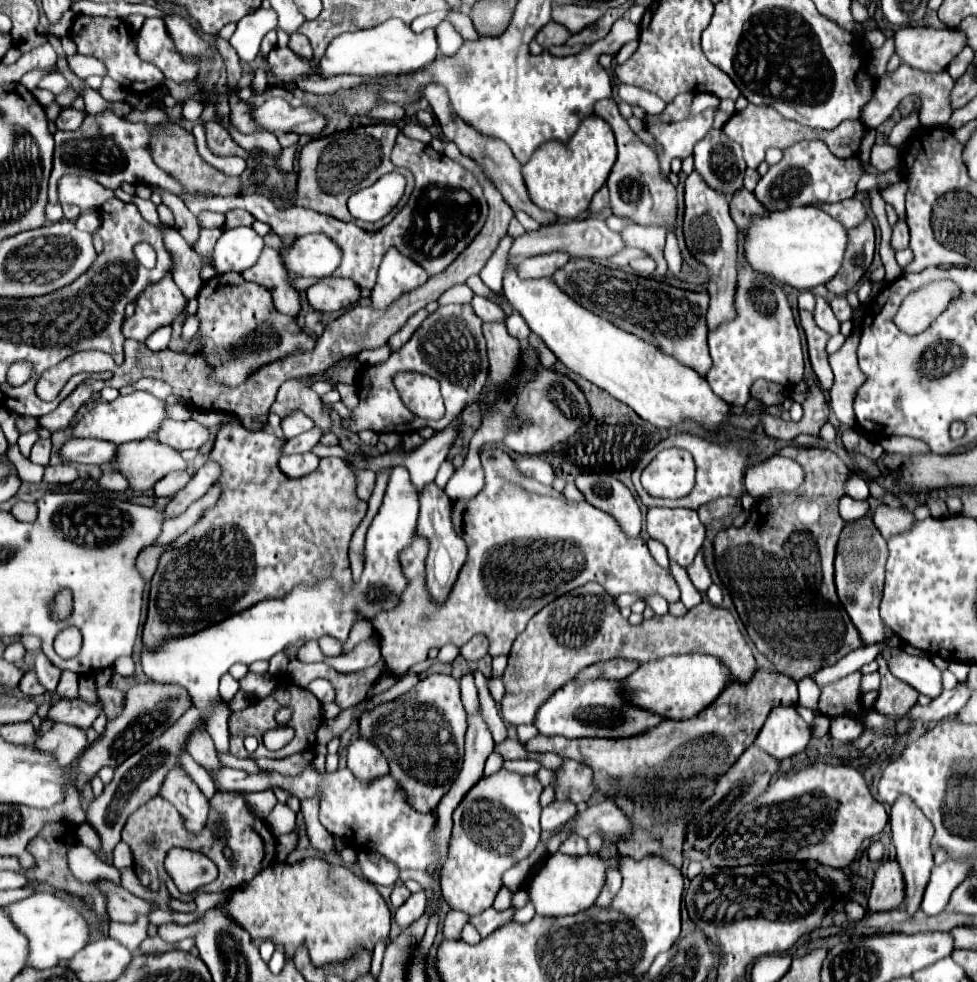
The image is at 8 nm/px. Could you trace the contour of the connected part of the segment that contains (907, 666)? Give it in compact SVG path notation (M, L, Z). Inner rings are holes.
M901 652L891 658L889 670L893 676L929 698L937 698L943 692L941 670L935 668L935 664L925 656L911 656Z

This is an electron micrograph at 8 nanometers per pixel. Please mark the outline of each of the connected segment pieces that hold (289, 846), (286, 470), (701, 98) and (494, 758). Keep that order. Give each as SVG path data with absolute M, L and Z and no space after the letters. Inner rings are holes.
M294 832L277 837L276 858L277 861L285 861L295 849L298 837Z
M313 452L295 454L295 456L283 456L283 458L279 460L279 468L281 468L283 474L287 474L289 478L307 476L309 472L315 470L317 464L319 464L319 458L317 458Z
M695 94L693 102L691 102L691 108L689 108L689 118L701 114L709 106L719 106L719 98L711 96L711 94Z
M491 752L485 762L484 775L489 776L493 774L493 772L497 772L497 770L503 766L503 762L505 762L505 760L503 760L501 754L497 754L497 752Z

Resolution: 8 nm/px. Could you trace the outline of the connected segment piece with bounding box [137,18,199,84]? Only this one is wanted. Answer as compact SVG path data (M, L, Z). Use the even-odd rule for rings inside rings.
M147 18L145 24L139 30L137 36L137 50L139 58L155 64L167 80L173 80L177 84L193 82L197 76L197 64L185 62L179 52L173 46L173 40L169 40L169 34L165 30L165 22L161 18Z

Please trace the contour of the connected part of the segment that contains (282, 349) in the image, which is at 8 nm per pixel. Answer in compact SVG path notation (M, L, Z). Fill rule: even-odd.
M237 272L219 274L213 280L207 280L197 294L197 302L195 316L199 318L199 330L195 342L199 354L203 354L207 366L213 370L211 378L221 386L235 388L249 380L257 368L263 368L273 360L283 360L285 354L297 350L309 352L315 344L315 338L305 332L293 316L281 314L275 308L267 288L247 282Z

